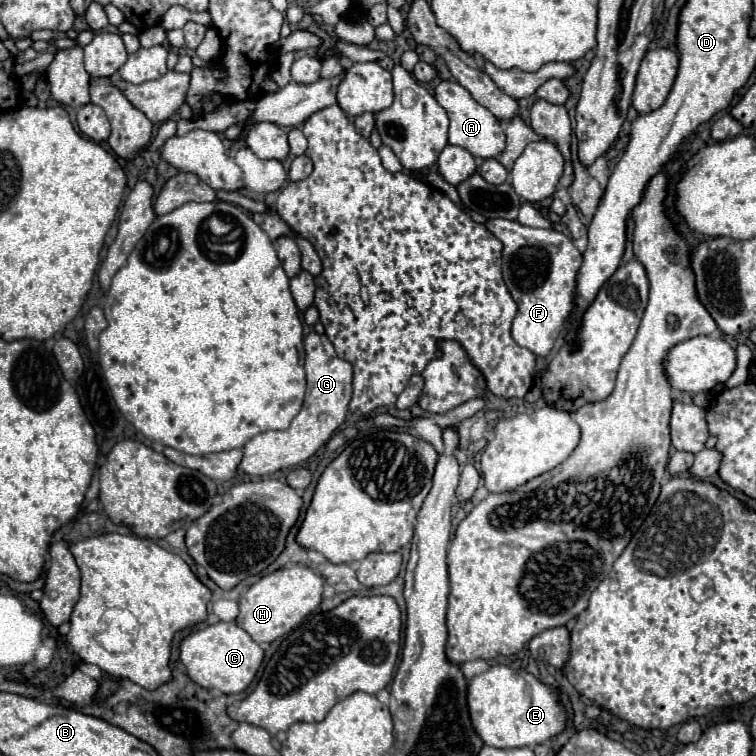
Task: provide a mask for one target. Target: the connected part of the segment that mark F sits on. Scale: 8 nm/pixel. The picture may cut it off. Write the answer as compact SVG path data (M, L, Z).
M504 218L488 220L486 228L504 244L502 274L514 302L518 304L518 312L512 322L512 338L536 356L548 356L554 342L564 332L568 314L574 308L572 294L582 254L572 244L572 238L556 230L530 228Z

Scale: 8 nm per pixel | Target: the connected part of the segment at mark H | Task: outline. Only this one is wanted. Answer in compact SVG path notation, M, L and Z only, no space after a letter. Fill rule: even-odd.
M294 564L292 568L280 568L272 574L266 574L256 584L252 584L248 592L238 600L240 614L236 618L236 624L244 628L250 638L261 647L276 640L282 642L292 628L300 625L310 612L318 608L322 600L322 586L324 578L304 564Z

